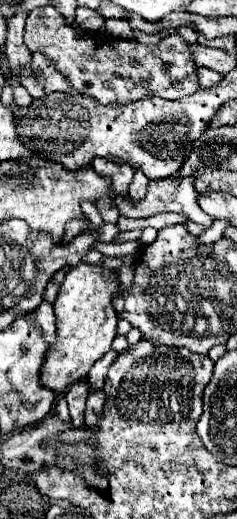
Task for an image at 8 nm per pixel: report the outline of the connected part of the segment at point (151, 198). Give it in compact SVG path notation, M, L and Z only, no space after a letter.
M167 177L159 181L149 181L147 195L137 205L131 205L129 199L121 199L117 203L117 209L125 217L151 217L157 213L173 211L209 229L213 219L211 215L203 213L197 199L199 199L199 193L193 189L193 177L187 177L180 183L175 177Z

